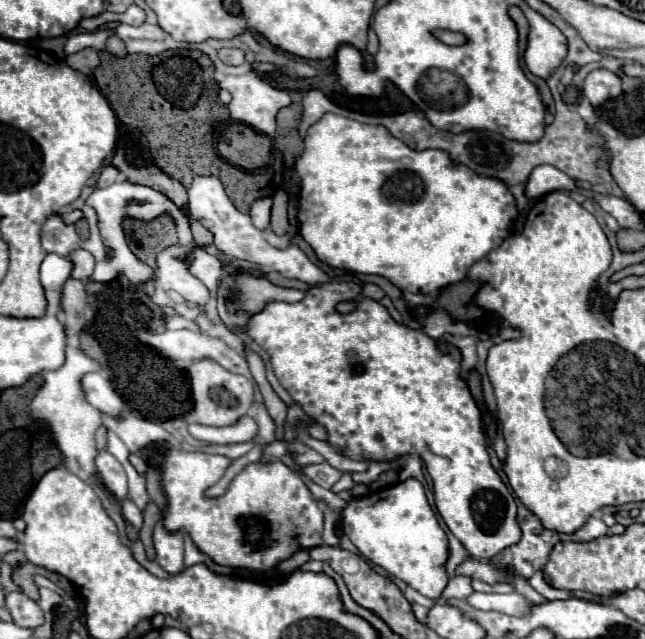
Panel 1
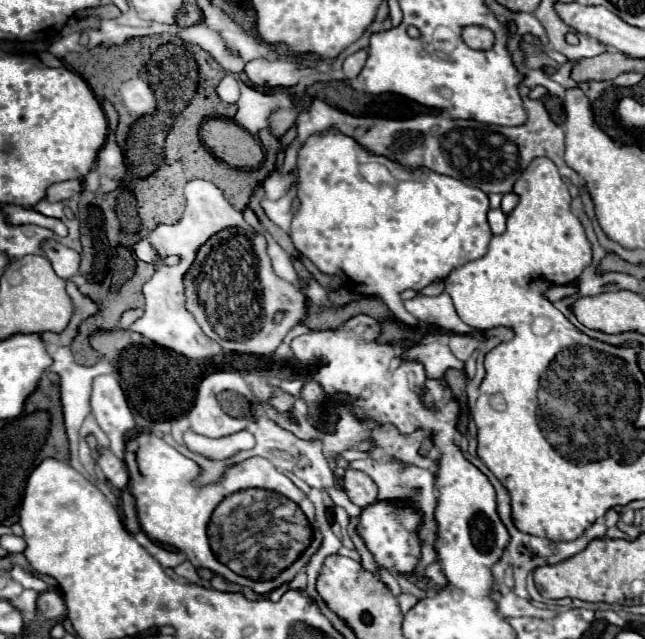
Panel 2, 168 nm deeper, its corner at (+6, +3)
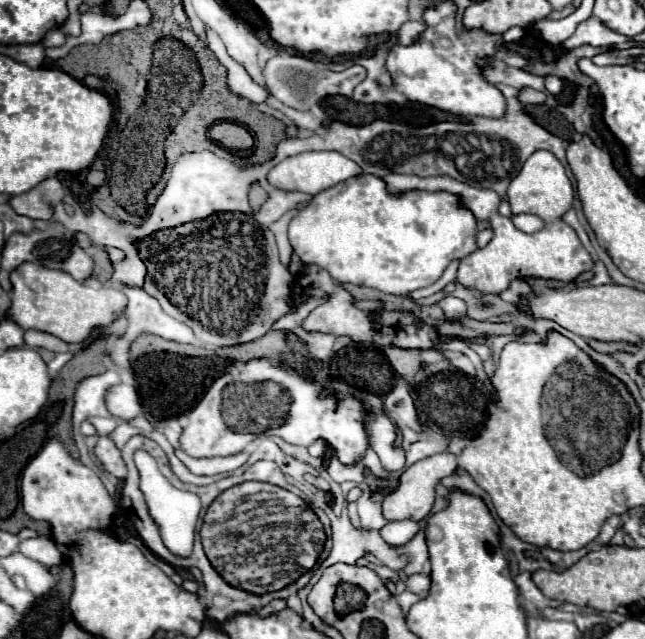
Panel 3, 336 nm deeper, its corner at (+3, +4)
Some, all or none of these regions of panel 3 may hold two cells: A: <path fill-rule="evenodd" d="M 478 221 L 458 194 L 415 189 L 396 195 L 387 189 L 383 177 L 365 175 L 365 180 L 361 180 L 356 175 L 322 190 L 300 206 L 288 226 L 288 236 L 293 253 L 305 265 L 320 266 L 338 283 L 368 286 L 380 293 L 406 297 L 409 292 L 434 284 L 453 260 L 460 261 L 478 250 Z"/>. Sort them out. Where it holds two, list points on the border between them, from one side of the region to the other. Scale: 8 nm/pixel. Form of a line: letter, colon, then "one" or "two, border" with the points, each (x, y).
A: one

